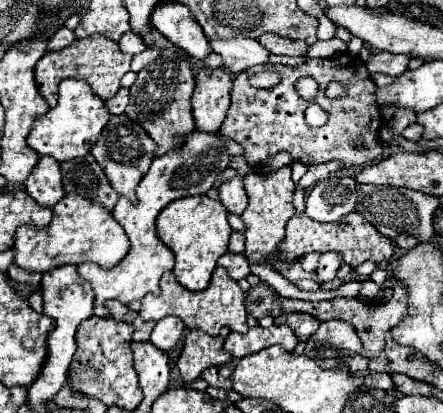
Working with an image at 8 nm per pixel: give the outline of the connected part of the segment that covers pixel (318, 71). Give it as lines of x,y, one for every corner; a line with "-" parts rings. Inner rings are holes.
347,52
343,54
335,54
331,58
313,58
309,62
305,62
303,66
299,68
291,68
291,66
281,66
281,64
269,64
269,66
257,66
253,70
245,70
241,74
237,74
233,78
233,88
231,88
231,106
227,110
227,118
221,126
221,134
235,140
241,148
243,148
243,158
245,162
251,166
251,172
257,172
257,174
269,174
273,170
269,170
265,166
265,160
269,160
271,156
279,154
279,152
287,152
291,156
291,164
305,164
305,166
315,166
315,164
323,164
323,162
339,162
343,168
349,168
349,166
367,166
371,162
375,162
377,158
383,156
383,142
381,142
381,136
379,136
379,130
381,130
381,112
377,108
377,102
375,102
375,82
371,80
369,72
365,70
365,64
361,62
359,56
351,56
-
261,70
273,70
273,72
279,72
281,74
281,82
269,90
259,90
259,88
253,88
249,84
249,76
253,76
255,72
261,72
-
301,76
313,76
317,82
319,82
319,94
317,94
317,104
329,114
327,118
327,124
321,126
321,128
311,128
307,122
305,122
305,108
307,108
307,102
303,98
297,96
295,92
295,80
299,80
-
331,82
341,82
345,86
345,96
341,98
327,98
325,96
325,88
331,84

